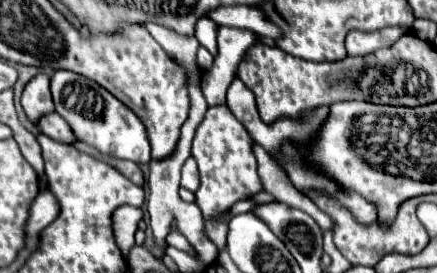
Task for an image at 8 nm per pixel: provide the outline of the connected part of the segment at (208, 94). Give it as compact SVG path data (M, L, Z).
M219 28L219 54L215 58L215 64L209 72L203 74L203 94L209 106L223 104L229 84L233 82L233 76L237 72L237 64L241 62L243 52L253 46L259 40L259 36L253 30L245 28Z

